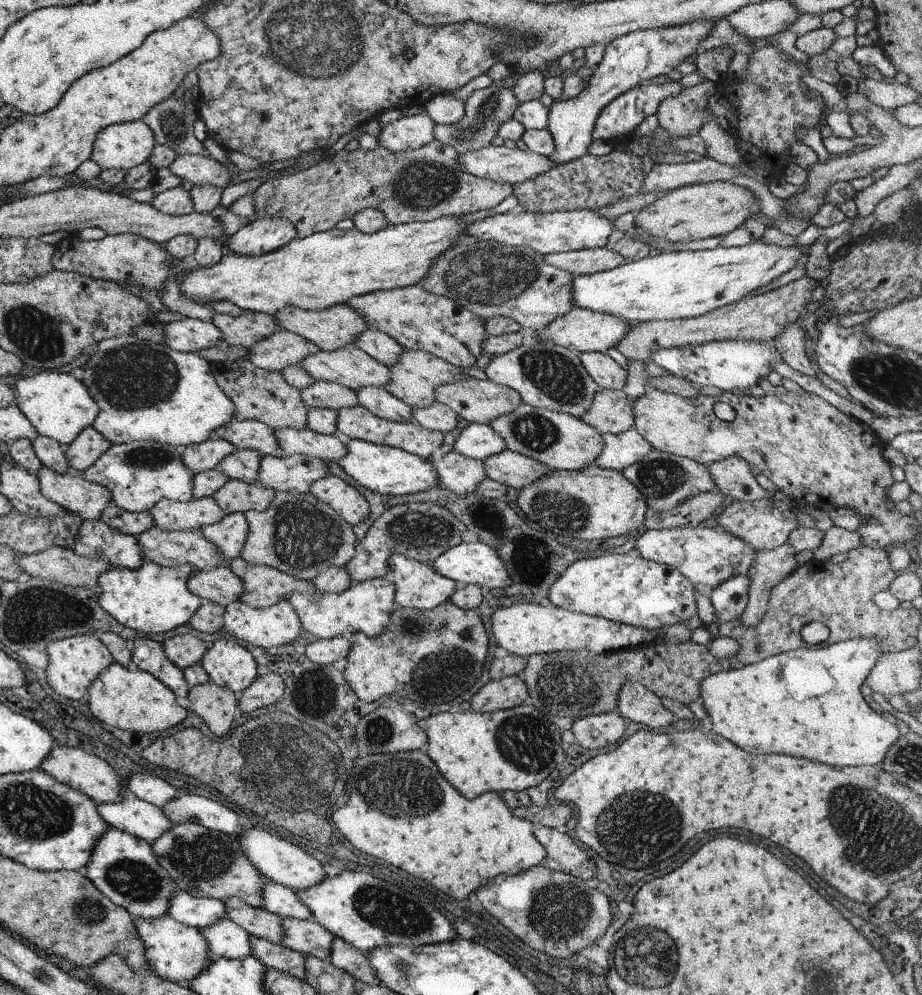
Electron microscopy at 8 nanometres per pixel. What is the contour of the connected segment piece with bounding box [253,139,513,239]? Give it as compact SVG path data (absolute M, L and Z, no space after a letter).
M434 139L420 150L392 152L382 145L373 150L346 151L338 146L336 154L323 158L319 163L296 174L267 179L253 193L256 218L278 217L289 220L300 239L333 229L340 220L353 218L364 209L382 211L390 225L431 221L437 218L472 214L478 210L490 210L513 194L513 185L483 179L465 171L460 154L455 148Z

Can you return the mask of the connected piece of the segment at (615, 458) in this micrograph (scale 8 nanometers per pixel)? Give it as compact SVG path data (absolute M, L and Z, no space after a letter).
M636 428L618 433L604 433L604 448L595 464L605 469L622 472L626 467L640 462L653 446L637 431Z

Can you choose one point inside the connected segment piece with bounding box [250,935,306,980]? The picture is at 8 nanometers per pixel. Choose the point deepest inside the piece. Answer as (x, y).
(273, 956)

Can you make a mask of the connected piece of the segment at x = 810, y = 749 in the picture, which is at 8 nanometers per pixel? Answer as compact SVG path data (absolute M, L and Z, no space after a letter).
M866 636L862 638L850 639L847 641L840 641L839 643L834 643L823 647L804 647L796 650L791 650L788 652L783 652L779 655L774 655L773 657L768 657L767 659L761 660L757 663L752 663L749 665L734 665L727 671L722 671L716 673L715 675L710 675L706 677L701 682L701 689L699 692L700 703L704 706L707 715L710 716L712 720L712 731L720 736L724 736L740 746L744 752L750 752L750 754L790 754L790 756L808 758L811 761L818 761L830 766L837 767L851 767L851 766L862 766L876 764L878 760L884 758L888 746L892 746L898 738L898 728L894 724L886 721L879 713L875 712L866 701L862 693L860 693L860 686L864 684L867 679L868 674L878 657L882 654L879 650L879 641L872 636Z

